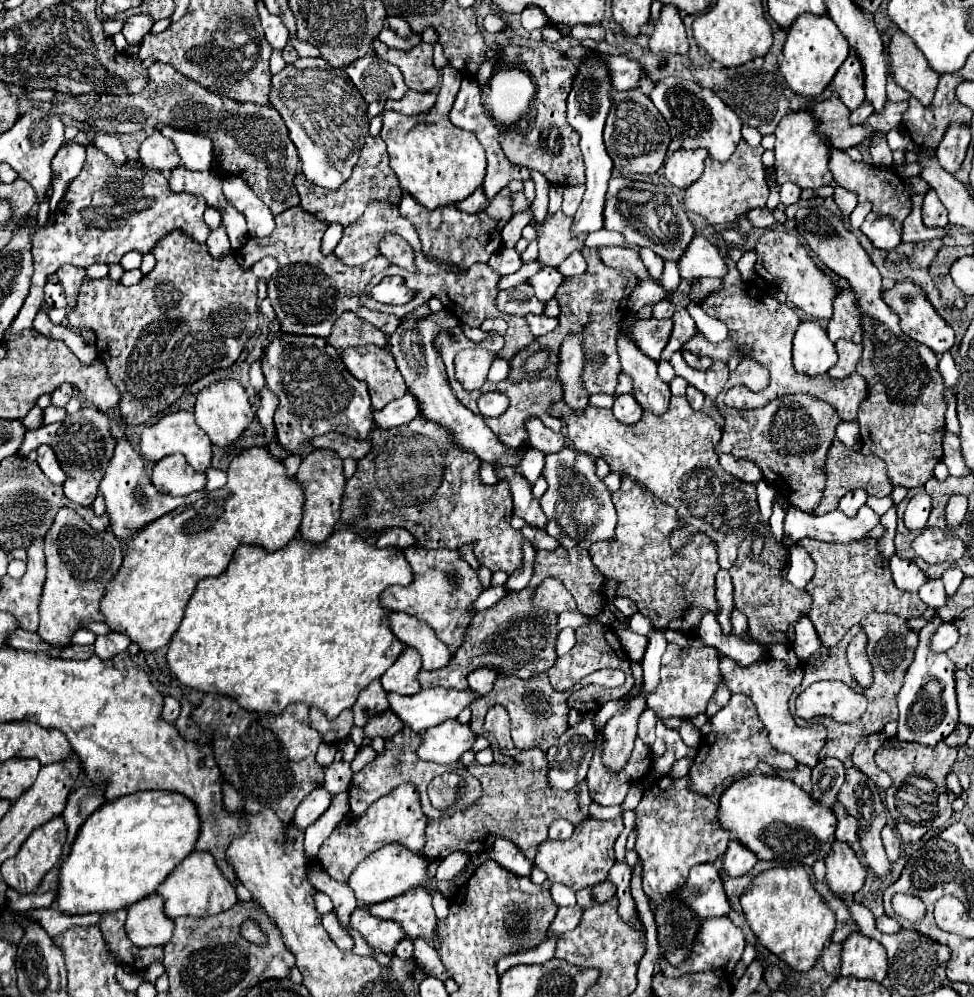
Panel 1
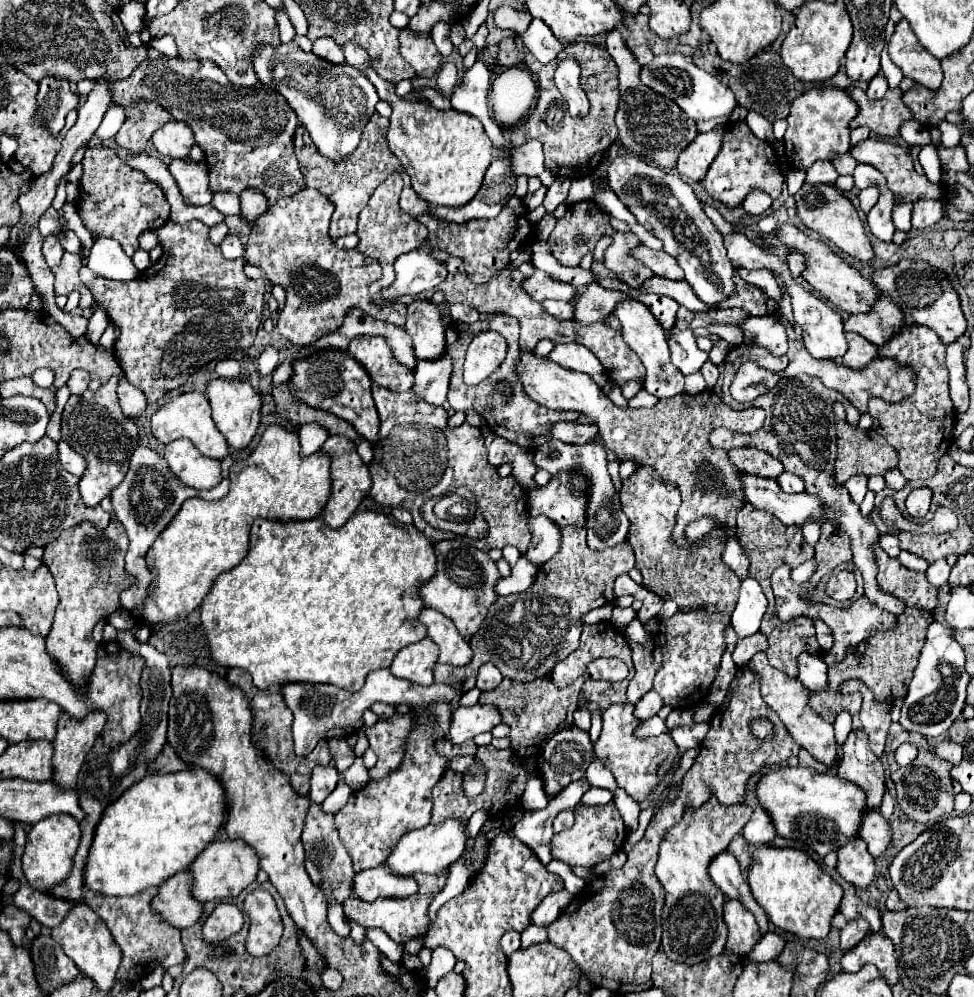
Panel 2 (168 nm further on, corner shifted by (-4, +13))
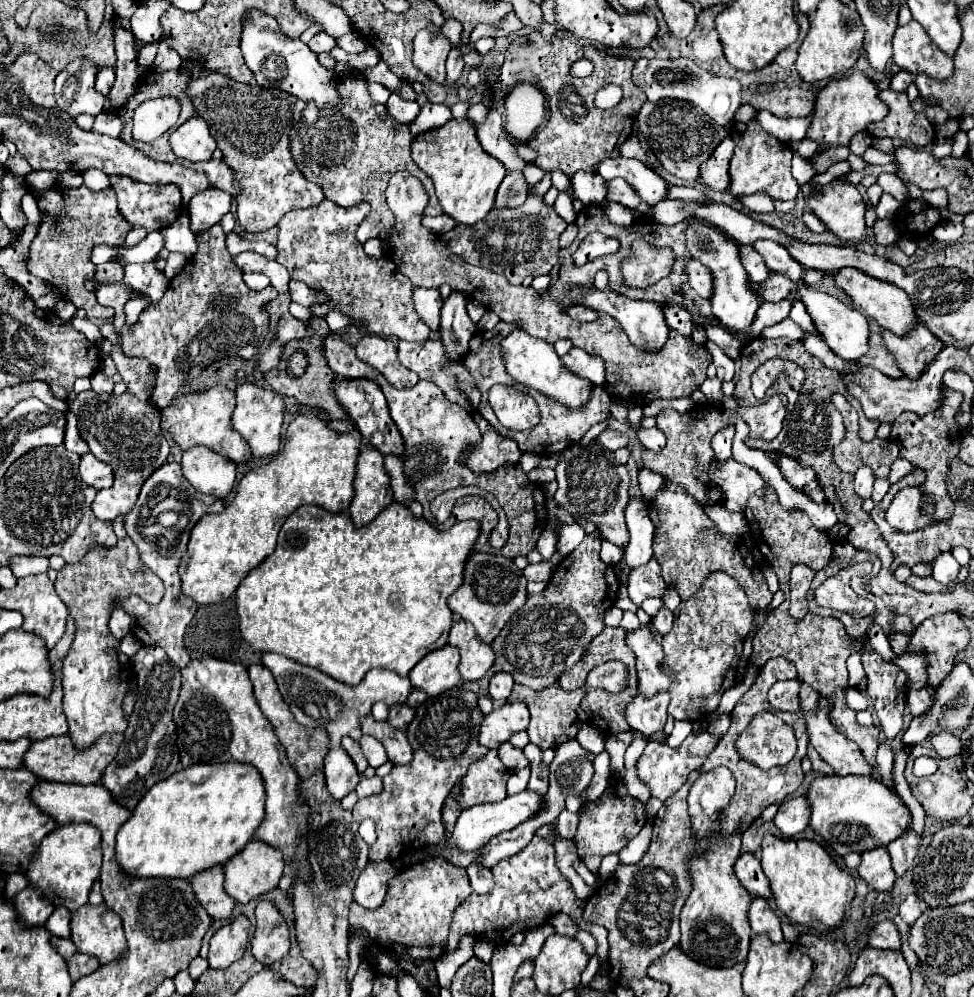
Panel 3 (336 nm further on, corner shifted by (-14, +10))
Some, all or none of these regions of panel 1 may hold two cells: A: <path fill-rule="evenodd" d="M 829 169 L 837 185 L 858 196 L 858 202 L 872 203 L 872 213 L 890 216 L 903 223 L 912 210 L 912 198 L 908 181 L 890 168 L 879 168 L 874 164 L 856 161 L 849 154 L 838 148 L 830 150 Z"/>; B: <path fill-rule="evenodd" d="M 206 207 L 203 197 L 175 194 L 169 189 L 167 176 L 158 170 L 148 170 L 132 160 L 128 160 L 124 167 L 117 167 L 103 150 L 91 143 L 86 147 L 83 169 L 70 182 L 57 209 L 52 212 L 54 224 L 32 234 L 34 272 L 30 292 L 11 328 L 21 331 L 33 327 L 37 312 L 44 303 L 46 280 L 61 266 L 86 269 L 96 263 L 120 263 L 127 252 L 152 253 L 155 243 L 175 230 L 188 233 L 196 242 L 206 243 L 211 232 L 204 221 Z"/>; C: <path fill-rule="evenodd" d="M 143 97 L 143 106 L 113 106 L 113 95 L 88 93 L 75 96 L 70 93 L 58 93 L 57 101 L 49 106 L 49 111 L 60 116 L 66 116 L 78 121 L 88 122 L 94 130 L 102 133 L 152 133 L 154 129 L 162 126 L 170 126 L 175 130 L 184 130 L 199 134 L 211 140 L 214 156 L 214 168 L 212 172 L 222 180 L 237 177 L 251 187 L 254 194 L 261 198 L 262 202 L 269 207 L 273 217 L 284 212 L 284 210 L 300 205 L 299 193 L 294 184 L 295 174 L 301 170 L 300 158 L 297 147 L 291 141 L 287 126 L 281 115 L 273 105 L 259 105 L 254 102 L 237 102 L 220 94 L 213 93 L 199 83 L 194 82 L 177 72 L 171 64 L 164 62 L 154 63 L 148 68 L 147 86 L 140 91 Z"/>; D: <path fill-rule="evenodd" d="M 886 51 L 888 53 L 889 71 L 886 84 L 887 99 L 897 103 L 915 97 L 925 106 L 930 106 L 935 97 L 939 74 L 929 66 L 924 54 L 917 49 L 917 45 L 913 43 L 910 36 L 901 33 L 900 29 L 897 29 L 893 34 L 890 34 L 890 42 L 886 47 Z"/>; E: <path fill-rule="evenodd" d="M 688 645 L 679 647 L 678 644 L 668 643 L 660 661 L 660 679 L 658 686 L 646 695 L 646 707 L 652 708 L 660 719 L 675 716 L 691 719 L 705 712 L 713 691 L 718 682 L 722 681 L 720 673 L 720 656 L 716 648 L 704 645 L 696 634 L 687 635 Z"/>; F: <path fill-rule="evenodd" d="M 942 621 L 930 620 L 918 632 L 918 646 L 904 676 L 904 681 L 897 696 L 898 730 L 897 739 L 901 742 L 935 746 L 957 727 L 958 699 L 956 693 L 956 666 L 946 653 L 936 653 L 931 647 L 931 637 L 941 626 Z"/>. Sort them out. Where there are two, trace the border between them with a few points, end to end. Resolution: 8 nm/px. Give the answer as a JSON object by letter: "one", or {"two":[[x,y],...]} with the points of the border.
{"A":"one","B":"one","C":"one","D":{"two":[[889,74],[898,85],[910,96]]},"E":"one","F":"one"}

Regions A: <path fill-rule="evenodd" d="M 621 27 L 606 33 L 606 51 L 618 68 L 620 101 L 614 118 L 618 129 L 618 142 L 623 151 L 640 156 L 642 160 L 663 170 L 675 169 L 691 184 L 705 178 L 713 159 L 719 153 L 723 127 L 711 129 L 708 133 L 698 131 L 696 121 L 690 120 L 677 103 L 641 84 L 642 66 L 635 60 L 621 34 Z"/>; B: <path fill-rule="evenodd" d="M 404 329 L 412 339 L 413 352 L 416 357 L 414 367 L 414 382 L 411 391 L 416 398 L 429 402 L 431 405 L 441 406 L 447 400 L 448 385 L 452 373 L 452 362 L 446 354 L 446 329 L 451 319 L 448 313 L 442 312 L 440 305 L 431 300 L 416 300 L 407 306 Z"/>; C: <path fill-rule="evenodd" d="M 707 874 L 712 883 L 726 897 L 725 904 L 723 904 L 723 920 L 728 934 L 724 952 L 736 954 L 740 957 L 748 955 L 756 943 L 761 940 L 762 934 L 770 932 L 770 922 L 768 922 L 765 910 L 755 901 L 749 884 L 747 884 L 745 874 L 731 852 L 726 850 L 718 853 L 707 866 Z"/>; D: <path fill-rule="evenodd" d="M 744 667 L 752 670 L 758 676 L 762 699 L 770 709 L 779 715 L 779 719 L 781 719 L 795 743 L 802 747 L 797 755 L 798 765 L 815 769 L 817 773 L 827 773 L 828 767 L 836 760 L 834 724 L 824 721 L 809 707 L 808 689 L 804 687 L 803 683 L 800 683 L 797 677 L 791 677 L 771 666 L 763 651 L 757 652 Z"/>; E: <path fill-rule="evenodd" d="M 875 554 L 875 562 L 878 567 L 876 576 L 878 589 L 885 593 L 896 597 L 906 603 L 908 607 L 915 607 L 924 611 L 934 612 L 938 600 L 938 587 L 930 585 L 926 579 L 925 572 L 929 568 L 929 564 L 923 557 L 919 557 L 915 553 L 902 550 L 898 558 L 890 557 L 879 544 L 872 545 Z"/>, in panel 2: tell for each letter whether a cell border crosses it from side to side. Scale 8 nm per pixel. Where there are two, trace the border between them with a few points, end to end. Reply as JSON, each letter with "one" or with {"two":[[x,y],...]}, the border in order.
{"A":{"two":[[699,132],[680,151],[676,159],[675,168]]},"B":{"two":[[446,354],[436,360],[416,360]]},"C":{"two":[[726,900],[738,900],[752,914],[756,925],[762,933]]},"D":{"two":[[801,748],[804,748],[827,768]]},"E":{"two":[[898,558],[908,568],[924,573]]}}

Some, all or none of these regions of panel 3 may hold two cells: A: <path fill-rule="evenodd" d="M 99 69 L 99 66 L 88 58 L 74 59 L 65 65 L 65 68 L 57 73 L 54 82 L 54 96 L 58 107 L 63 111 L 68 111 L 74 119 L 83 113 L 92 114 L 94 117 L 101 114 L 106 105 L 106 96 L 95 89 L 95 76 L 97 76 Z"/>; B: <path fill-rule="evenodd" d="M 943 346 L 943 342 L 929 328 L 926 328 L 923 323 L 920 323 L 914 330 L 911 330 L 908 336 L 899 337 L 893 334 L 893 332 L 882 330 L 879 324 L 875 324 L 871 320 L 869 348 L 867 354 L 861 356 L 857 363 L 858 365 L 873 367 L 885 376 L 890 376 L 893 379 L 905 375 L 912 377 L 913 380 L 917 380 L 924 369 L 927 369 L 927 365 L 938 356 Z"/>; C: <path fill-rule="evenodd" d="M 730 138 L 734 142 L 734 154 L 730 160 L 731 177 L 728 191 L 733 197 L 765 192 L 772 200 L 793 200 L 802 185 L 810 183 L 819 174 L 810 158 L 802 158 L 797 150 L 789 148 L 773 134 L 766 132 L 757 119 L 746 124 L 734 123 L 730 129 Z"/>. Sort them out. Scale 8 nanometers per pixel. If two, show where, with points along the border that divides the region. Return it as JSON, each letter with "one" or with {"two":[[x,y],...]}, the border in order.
{"A":"one","B":{"two":[[882,330],[880,332],[882,340],[904,374]]},"C":{"two":[[791,149],[790,172],[801,185]]}}

